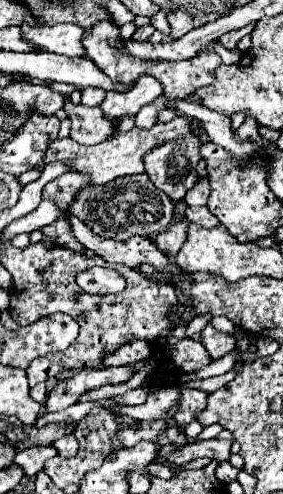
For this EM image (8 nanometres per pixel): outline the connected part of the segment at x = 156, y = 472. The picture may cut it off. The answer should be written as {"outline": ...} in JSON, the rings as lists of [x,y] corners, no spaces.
{"outline":[[[151,464],[149,466],[149,472],[153,474],[153,476],[159,476],[159,478],[171,478],[173,476],[174,470],[182,470],[183,467],[175,464],[171,464],[171,466],[157,466],[157,464]]]}

